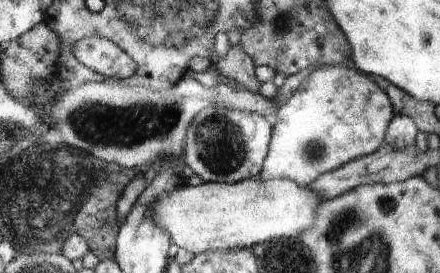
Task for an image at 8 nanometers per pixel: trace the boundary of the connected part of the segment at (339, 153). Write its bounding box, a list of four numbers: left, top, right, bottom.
[259,66,392,186]

